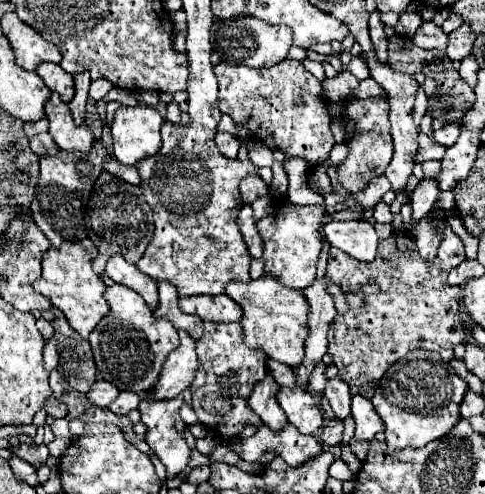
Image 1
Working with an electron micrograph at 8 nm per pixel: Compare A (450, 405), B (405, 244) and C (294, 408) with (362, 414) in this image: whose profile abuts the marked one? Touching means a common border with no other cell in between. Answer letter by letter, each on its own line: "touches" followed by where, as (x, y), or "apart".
A: touches (378, 414)
B: touches (362, 394)
C: apart

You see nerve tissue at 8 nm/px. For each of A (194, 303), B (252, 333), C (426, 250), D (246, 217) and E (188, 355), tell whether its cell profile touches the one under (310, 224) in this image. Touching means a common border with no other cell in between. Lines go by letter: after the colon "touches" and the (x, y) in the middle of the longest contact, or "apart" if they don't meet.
A: apart
B: touches (282, 282)
C: apart
D: touches (261, 237)
E: apart

